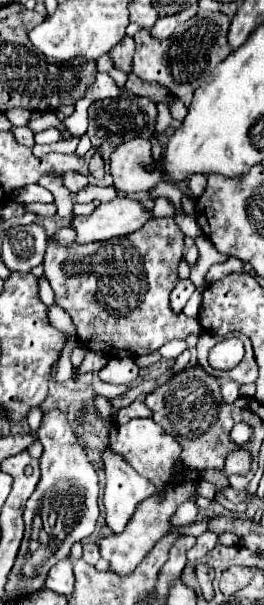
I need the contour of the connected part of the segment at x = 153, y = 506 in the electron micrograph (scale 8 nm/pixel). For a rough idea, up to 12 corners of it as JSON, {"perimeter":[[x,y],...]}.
{"perimeter":[[196,484],[168,486],[138,504],[122,534],[100,542],[108,570],[128,576],[172,530]]}

